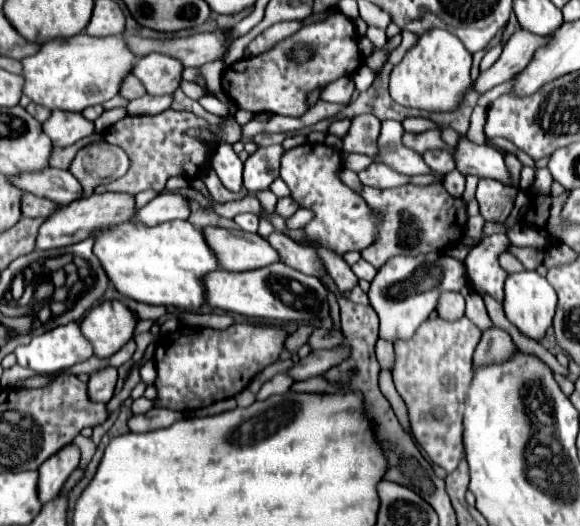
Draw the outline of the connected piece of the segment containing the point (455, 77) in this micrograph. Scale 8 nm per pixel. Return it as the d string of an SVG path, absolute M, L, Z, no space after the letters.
M431 30L419 36L415 48L411 48L403 60L391 70L389 94L391 98L405 106L425 112L453 112L459 108L463 98L471 88L471 54L457 36L445 30Z

